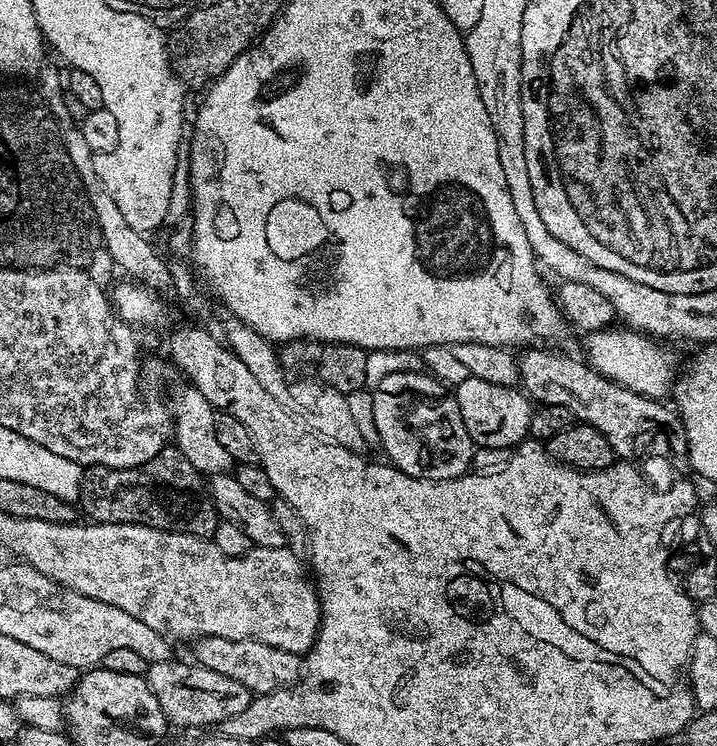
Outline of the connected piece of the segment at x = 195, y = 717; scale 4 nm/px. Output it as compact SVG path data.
M169 658L162 662L154 662L149 664L146 673L146 679L150 690L154 690L154 698L158 698L158 702L162 706L162 714L166 714L169 725L180 728L200 728L196 730L204 730L207 724L219 726L226 718L234 718L234 714L242 714L242 710L246 710L246 706L250 706L254 699L254 693L246 686L242 686L242 682L234 682L234 678L226 678L226 674L218 674L218 670L210 670L206 666L184 660L175 660Z

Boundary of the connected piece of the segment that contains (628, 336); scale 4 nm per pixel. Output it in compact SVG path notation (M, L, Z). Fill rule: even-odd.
M609 326L601 328L600 331L591 333L588 340L587 363L590 367L599 372L607 380L613 380L615 384L634 390L643 396L649 396L651 400L663 401L664 395L673 391L674 385L678 379L678 368L676 372L676 356L671 352L671 347L657 342L653 337L644 335L643 332L635 331L627 326Z

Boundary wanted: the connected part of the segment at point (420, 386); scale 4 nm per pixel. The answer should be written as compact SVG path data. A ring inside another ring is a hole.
M392 372L374 388L378 444L384 447L393 468L419 480L453 480L473 467L474 445L466 434L459 400L439 380L421 372Z

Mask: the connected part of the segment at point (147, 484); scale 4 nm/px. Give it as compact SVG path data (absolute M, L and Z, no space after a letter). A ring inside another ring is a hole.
M165 446L150 462L133 468L107 468L101 464L85 467L78 508L89 521L98 524L141 524L205 538L212 537L221 522L206 491L205 477L175 446Z

